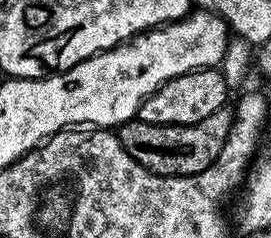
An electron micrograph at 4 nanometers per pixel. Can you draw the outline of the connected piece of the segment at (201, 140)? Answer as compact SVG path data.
M225 107L214 111L214 115L206 115L197 125L159 125L133 119L119 126L115 134L122 147L126 147L126 155L146 167L146 171L163 177L193 177L206 171L222 155L233 120L233 110Z

